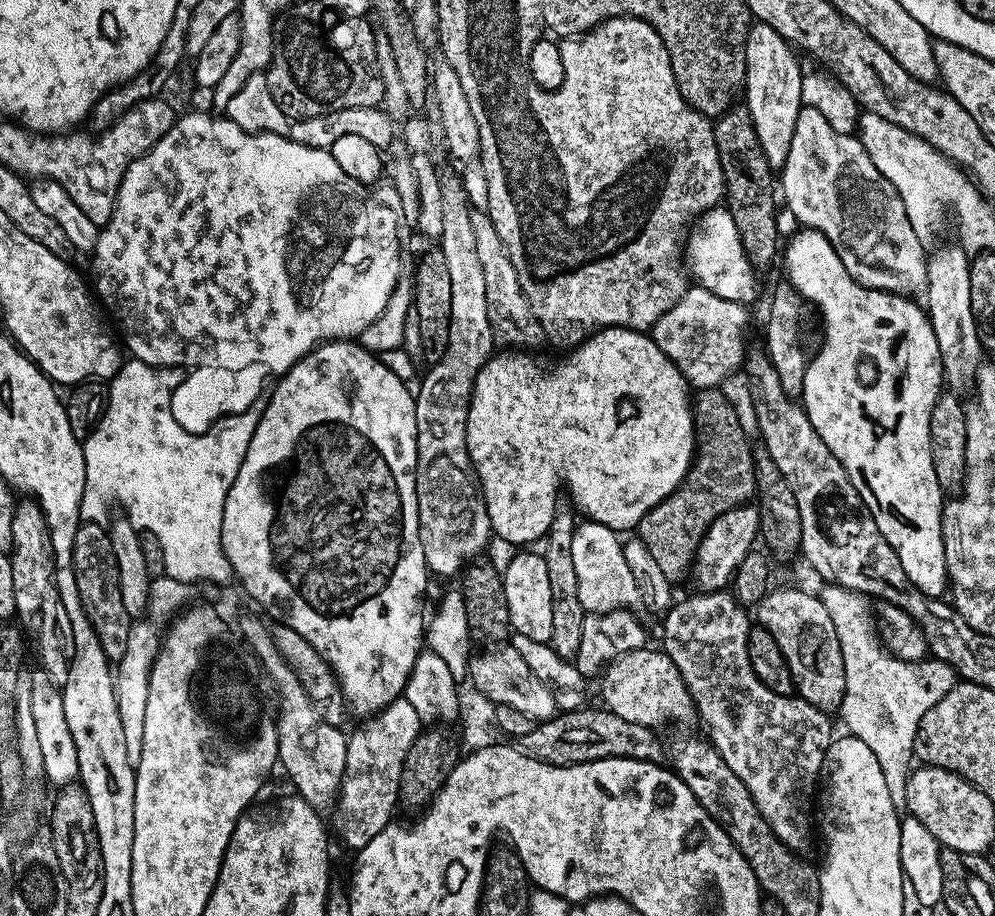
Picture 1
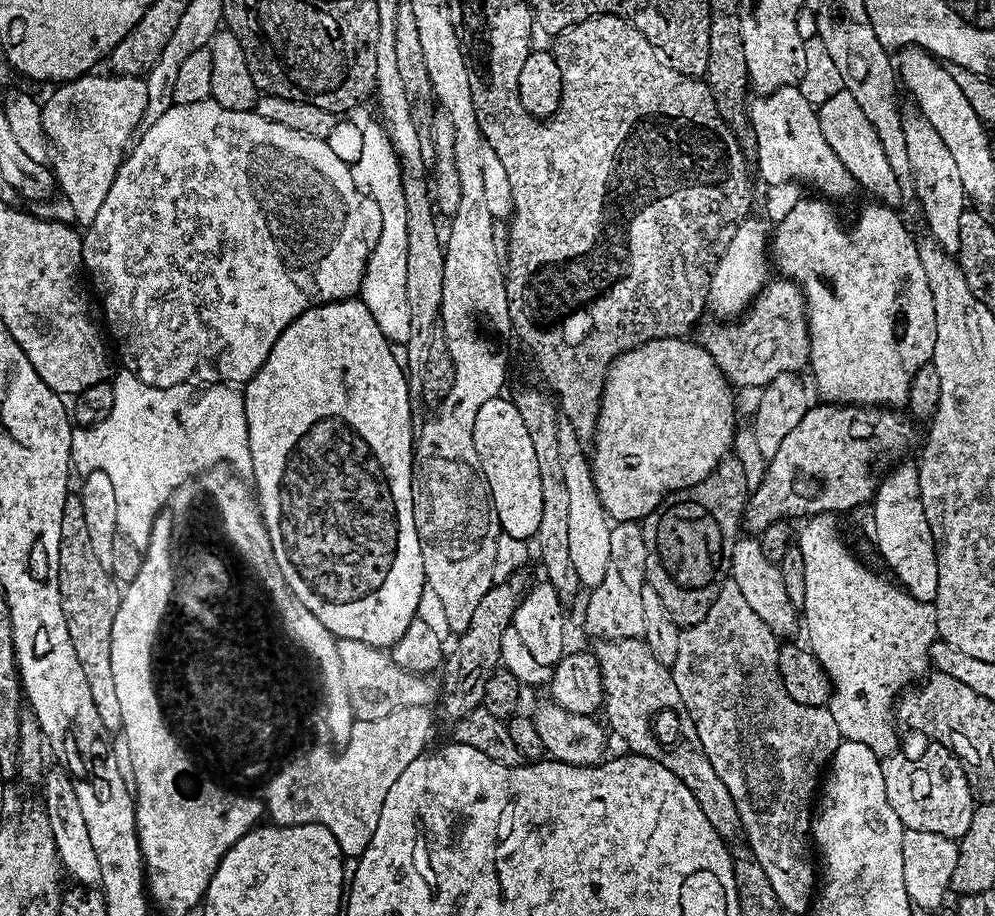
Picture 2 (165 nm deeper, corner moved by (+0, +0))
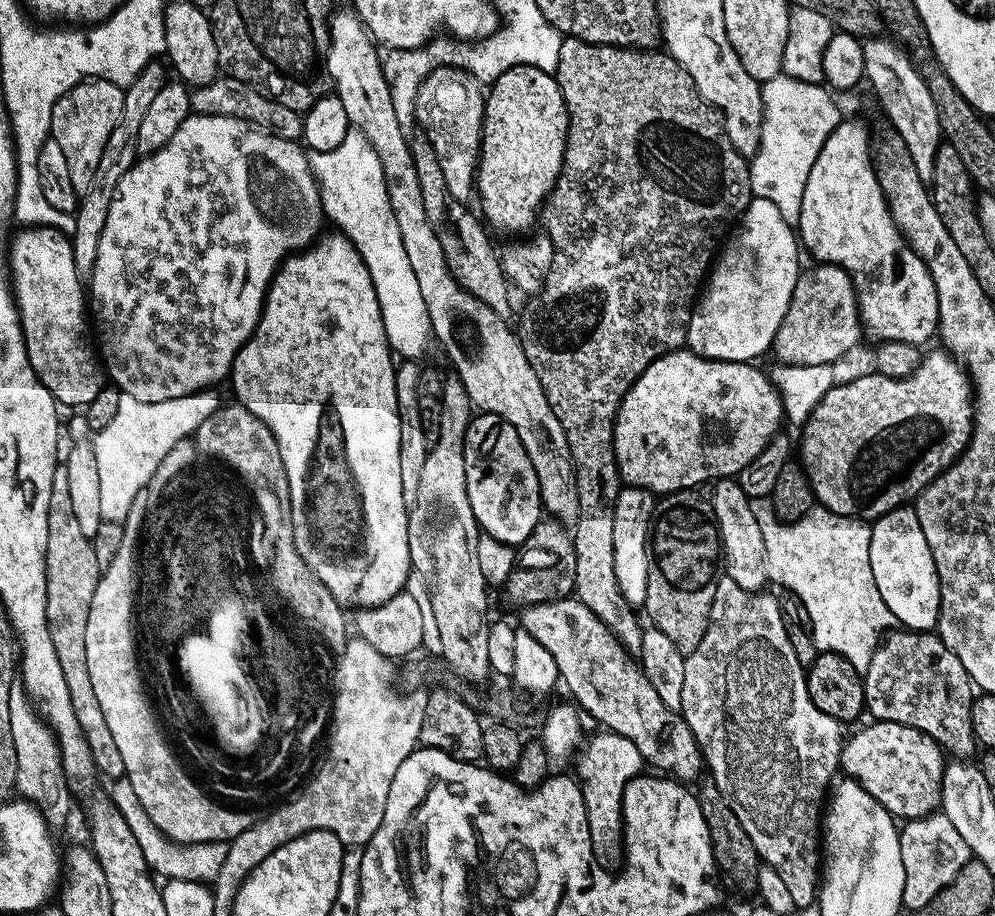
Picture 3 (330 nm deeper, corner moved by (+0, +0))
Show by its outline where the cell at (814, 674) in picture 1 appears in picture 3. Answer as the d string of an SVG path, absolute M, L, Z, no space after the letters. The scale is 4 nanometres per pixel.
M725 478L711 485L710 499L716 515L716 526L720 530L720 547L722 549L722 568L730 579L742 590L757 592L769 583L766 566L766 542L762 542L762 530L758 518L750 510L749 496L745 494L739 479Z

